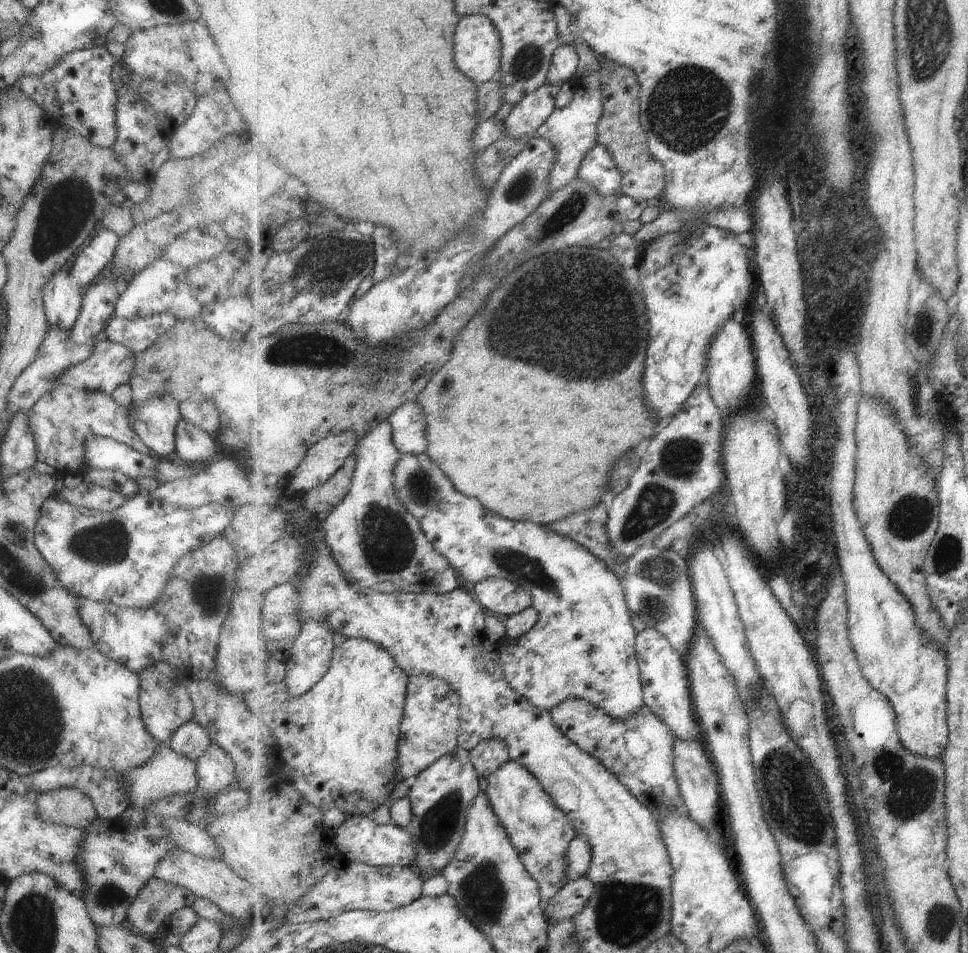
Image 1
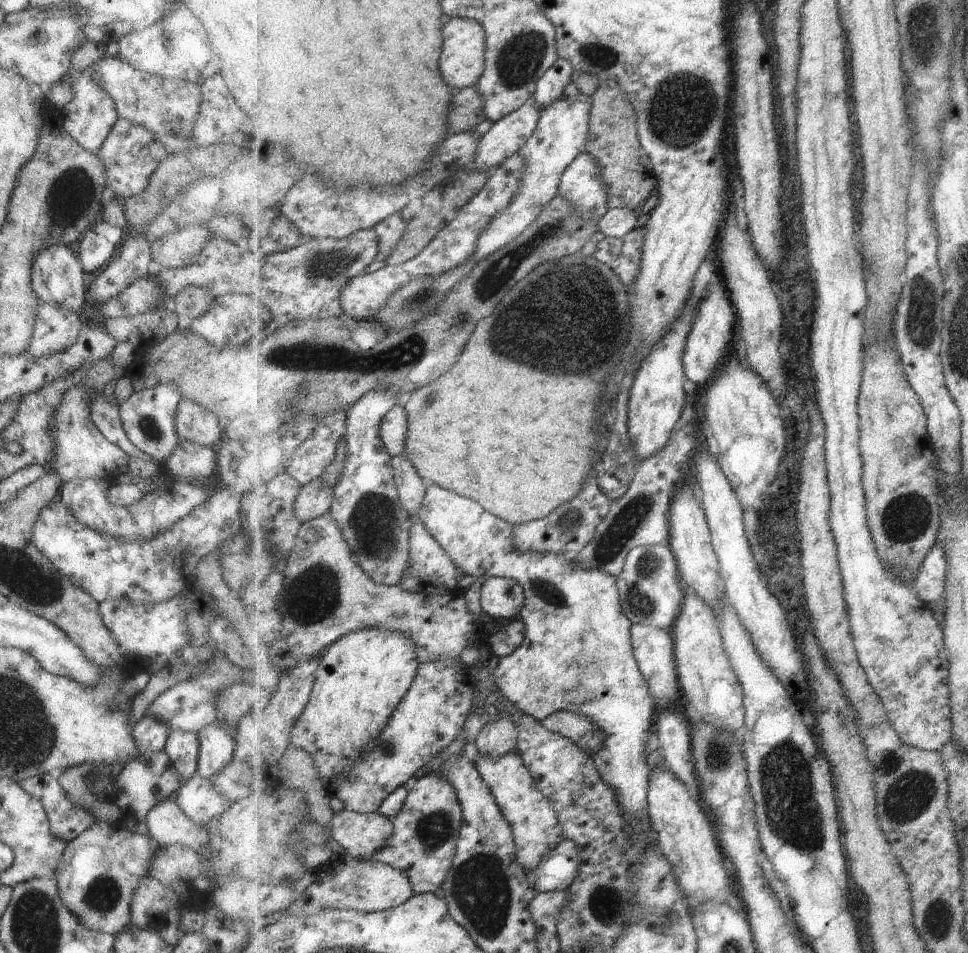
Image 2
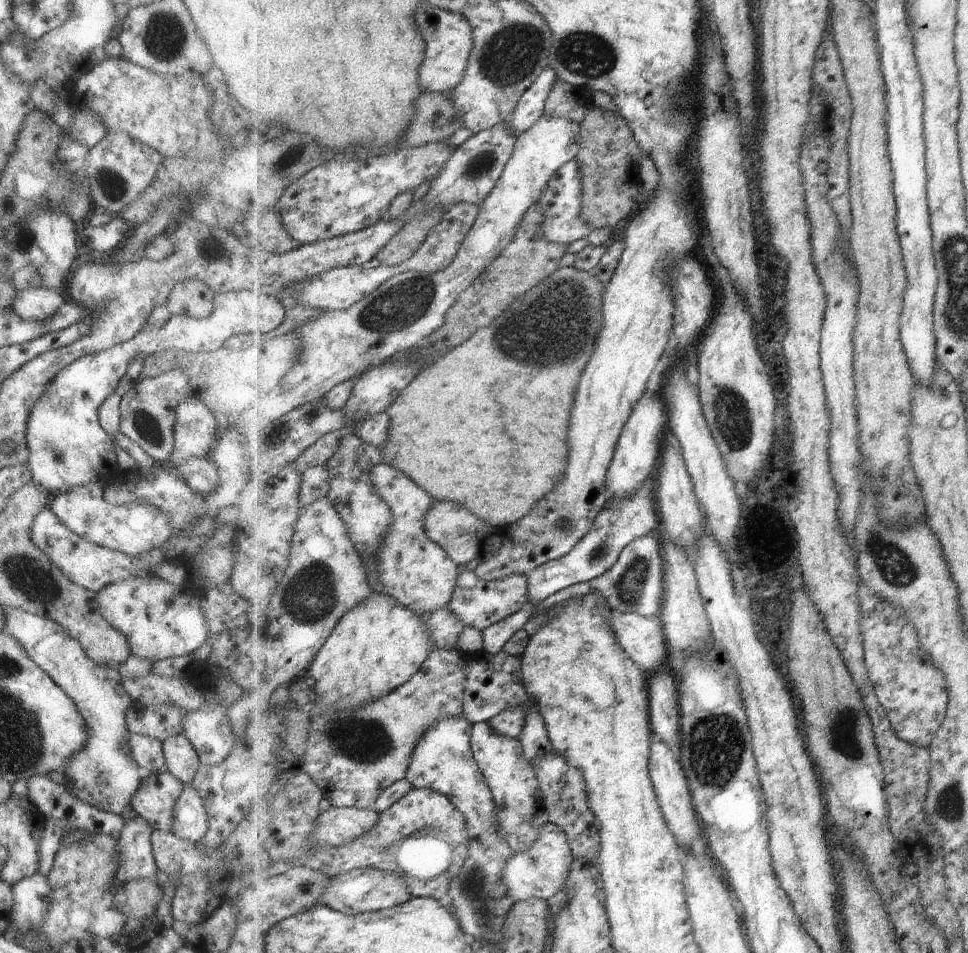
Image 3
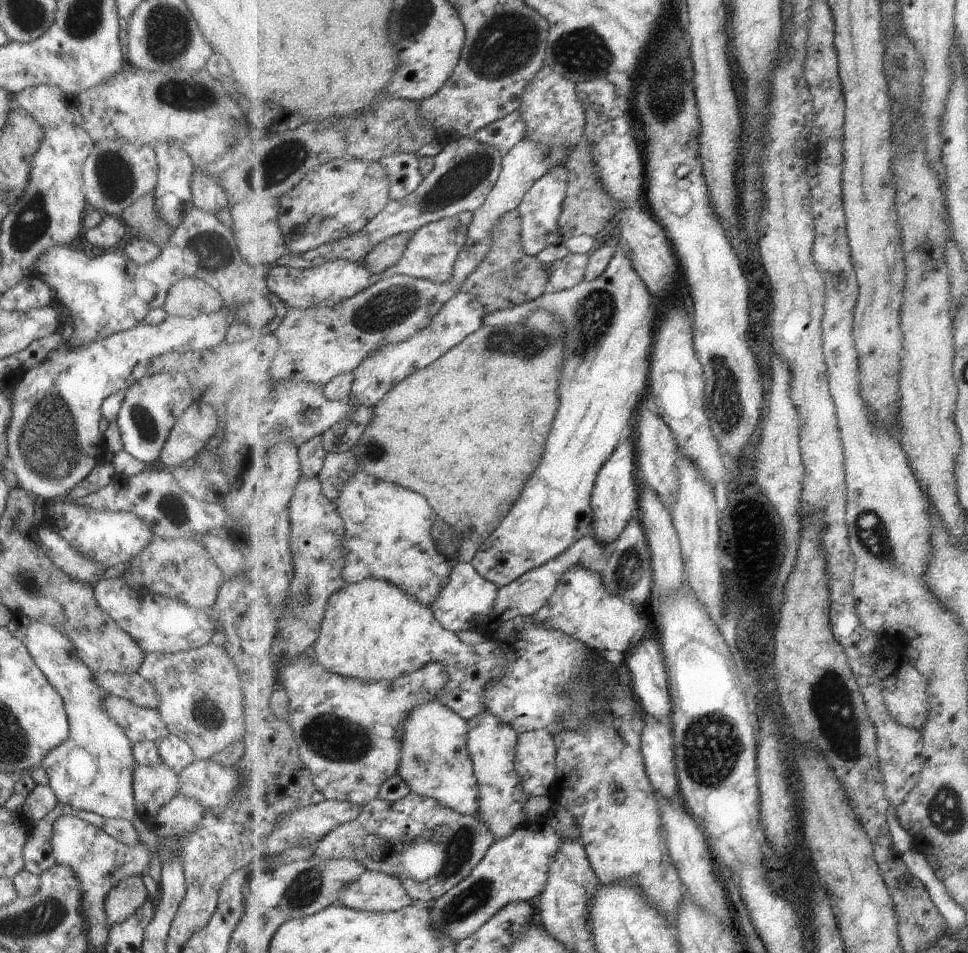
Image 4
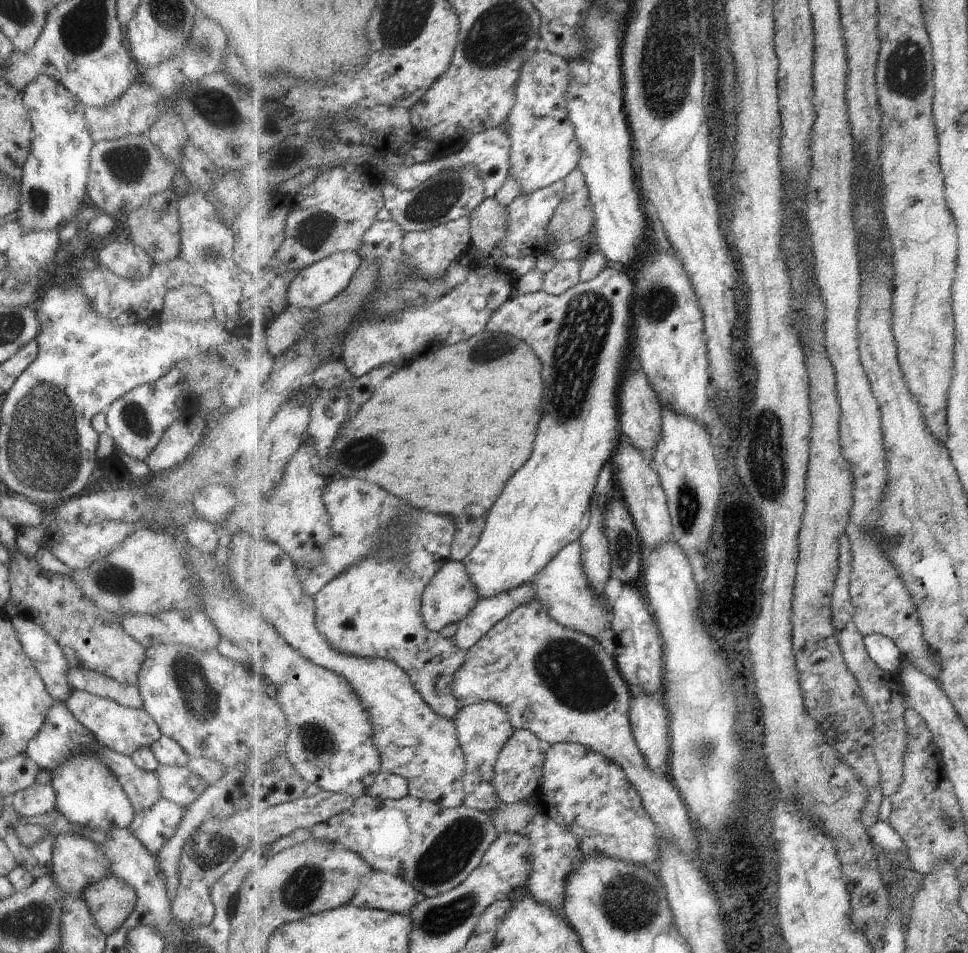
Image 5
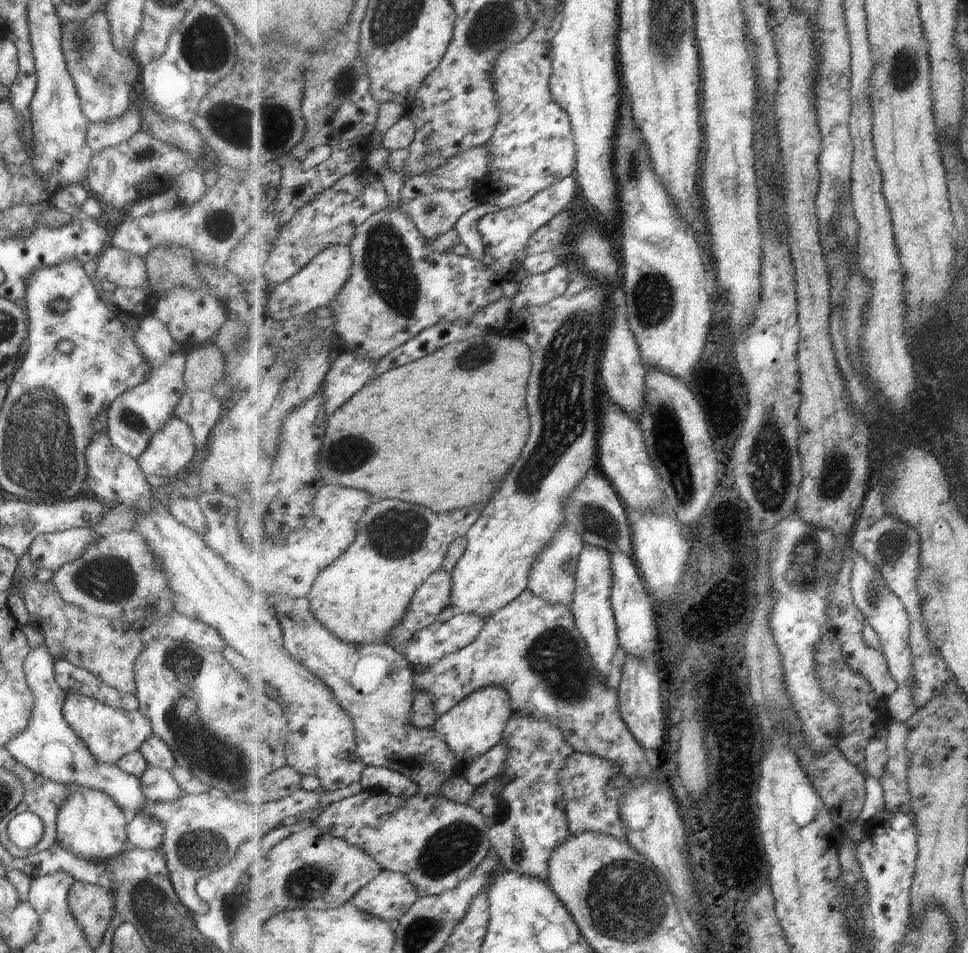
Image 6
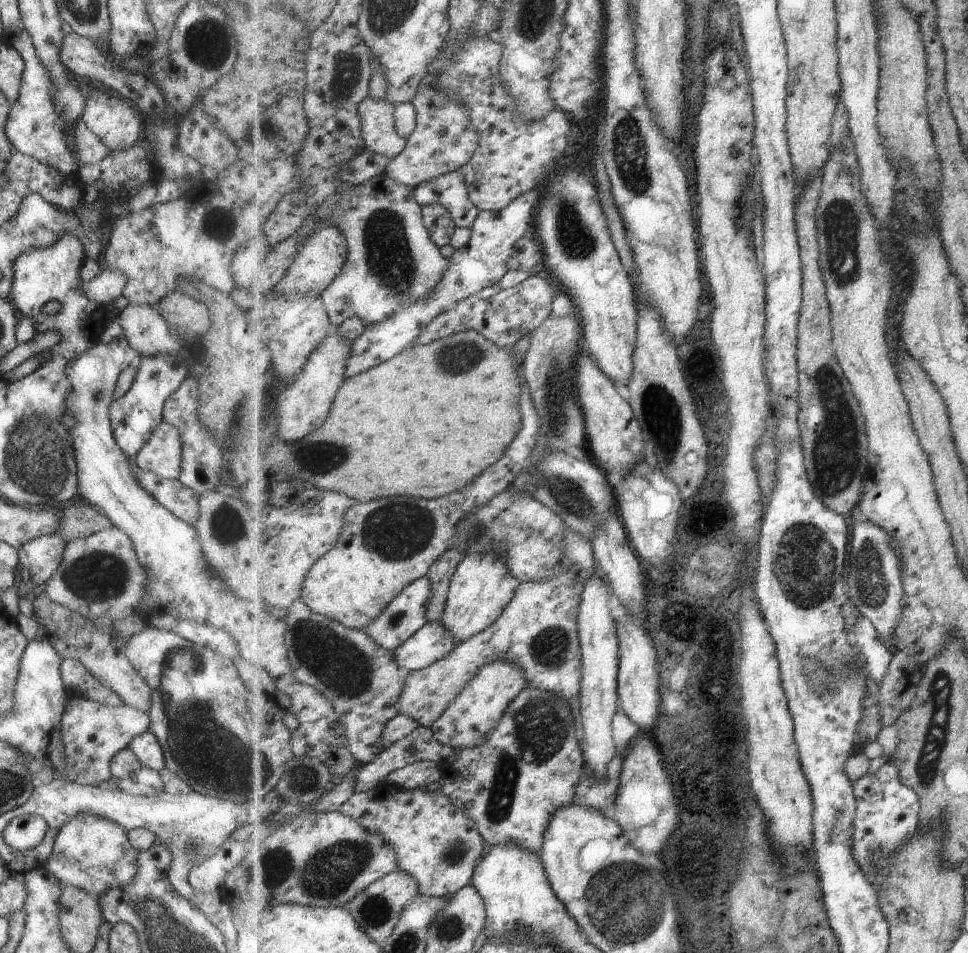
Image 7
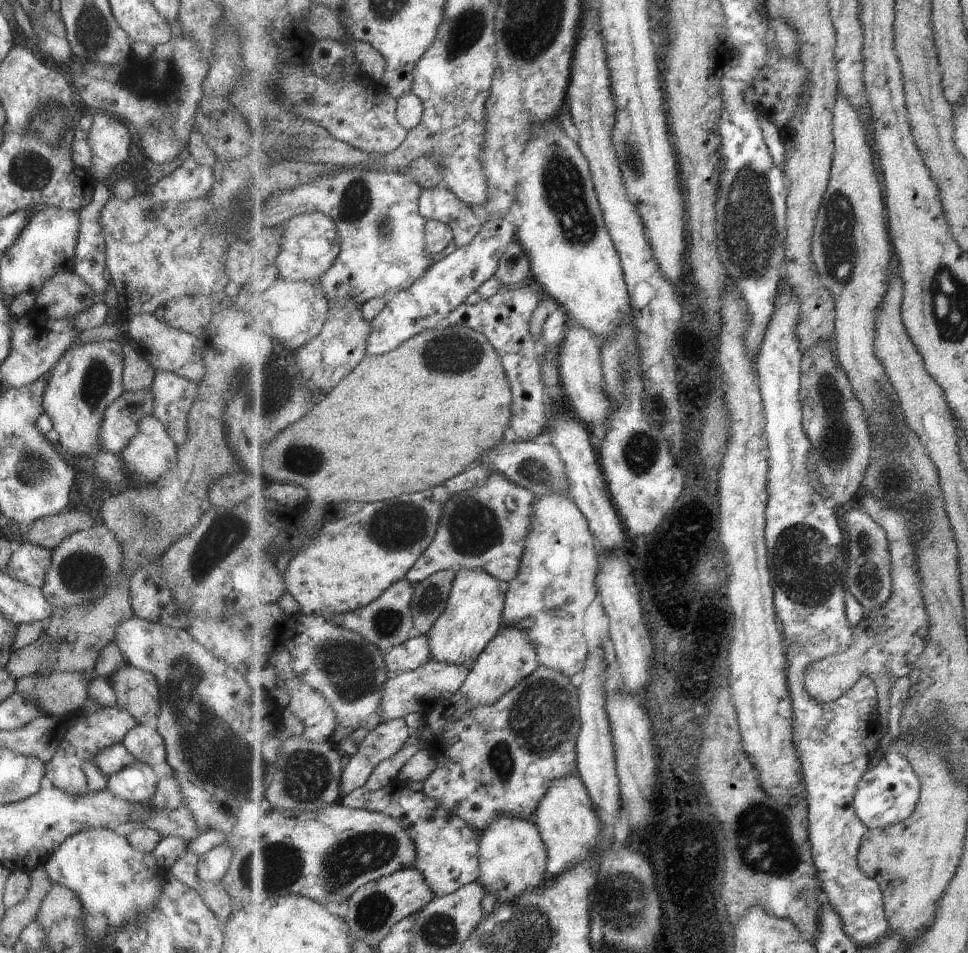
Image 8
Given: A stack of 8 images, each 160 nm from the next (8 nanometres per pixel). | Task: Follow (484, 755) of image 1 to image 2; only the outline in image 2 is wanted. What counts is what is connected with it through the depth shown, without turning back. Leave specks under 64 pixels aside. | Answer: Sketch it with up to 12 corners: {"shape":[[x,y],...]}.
{"shape":[[512,720],[490,722],[476,738],[481,755],[503,756],[518,748]]}

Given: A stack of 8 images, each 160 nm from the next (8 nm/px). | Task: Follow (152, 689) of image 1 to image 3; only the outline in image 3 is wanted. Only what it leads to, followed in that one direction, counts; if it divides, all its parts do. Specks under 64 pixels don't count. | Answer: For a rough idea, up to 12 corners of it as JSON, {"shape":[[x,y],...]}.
{"shape":[[130,734],[132,759],[143,773],[165,770],[162,741]]}

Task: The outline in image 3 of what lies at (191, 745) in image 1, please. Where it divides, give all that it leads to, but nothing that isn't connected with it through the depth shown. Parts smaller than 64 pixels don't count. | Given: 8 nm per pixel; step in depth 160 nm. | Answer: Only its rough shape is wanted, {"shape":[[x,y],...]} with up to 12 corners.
{"shape":[[183,733],[162,740],[165,770],[189,785],[200,767]]}

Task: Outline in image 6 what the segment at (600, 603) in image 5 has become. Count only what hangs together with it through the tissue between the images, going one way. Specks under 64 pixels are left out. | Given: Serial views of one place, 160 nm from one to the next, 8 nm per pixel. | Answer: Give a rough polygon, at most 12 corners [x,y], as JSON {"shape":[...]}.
{"shape":[[569,525],[531,569],[528,588],[571,606],[583,537]]}

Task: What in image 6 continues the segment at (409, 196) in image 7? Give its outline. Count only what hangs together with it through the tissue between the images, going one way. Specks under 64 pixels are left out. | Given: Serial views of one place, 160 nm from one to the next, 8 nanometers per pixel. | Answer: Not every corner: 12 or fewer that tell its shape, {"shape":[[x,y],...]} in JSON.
{"shape":[[399,206],[349,246],[331,304],[343,350],[377,362],[471,321],[505,276],[436,253]]}

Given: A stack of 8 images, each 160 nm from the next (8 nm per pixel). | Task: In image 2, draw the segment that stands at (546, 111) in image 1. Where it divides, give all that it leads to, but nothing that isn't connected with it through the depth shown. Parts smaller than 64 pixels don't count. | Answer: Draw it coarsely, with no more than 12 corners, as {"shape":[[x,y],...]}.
{"shape":[[533,98],[483,135],[472,166],[489,172],[527,144],[542,106]]}

